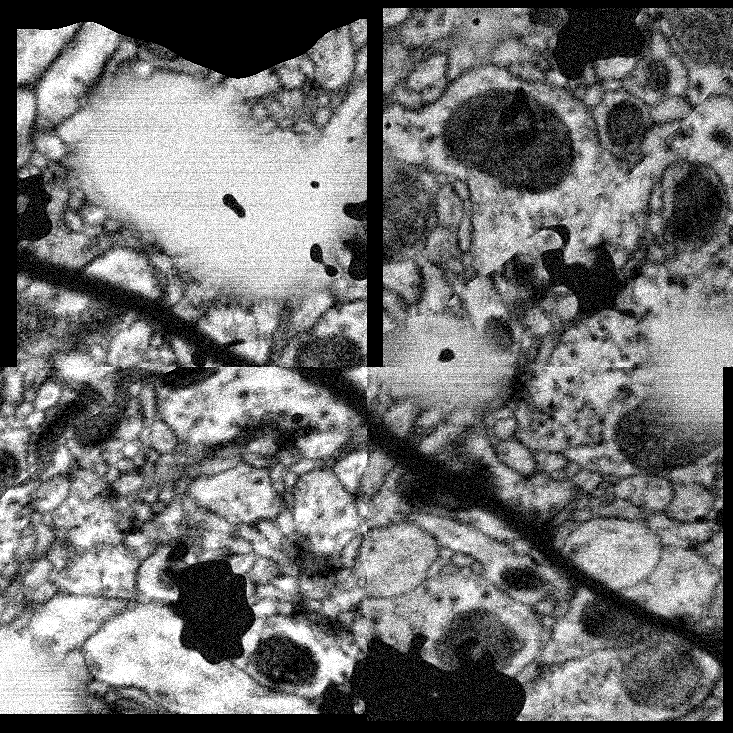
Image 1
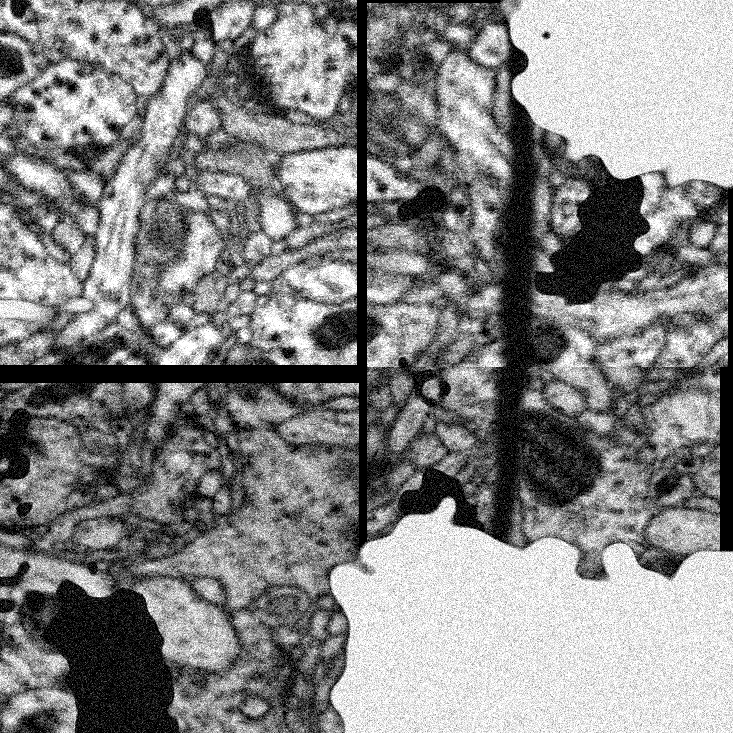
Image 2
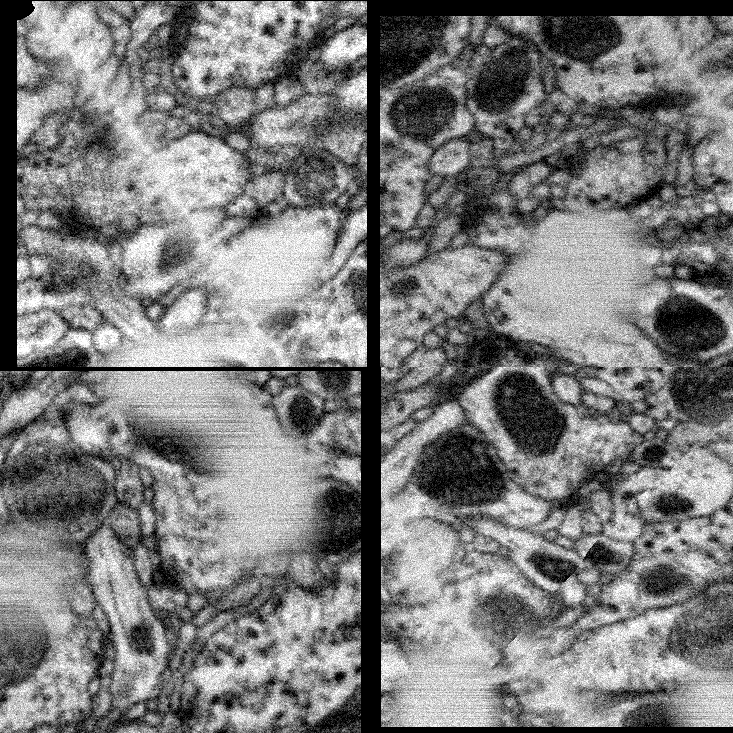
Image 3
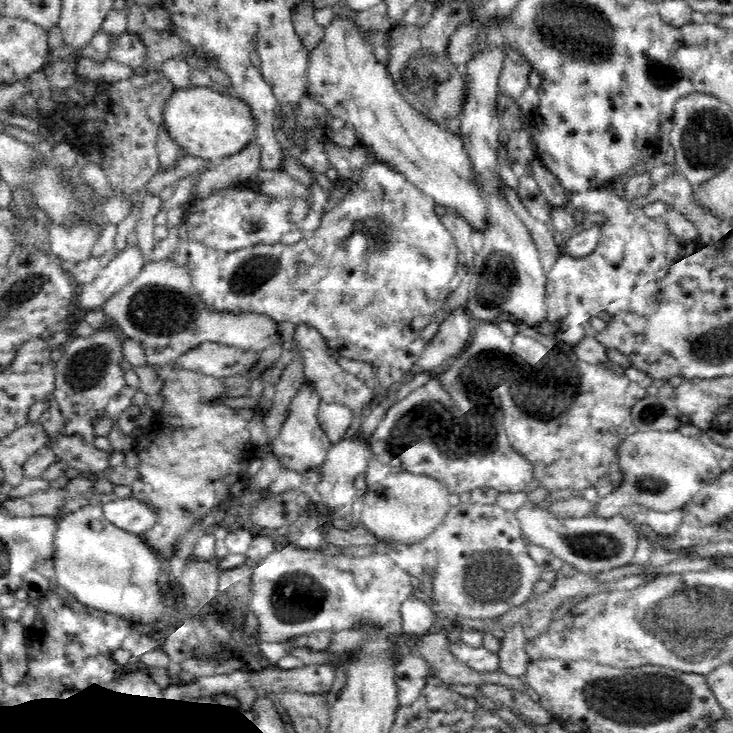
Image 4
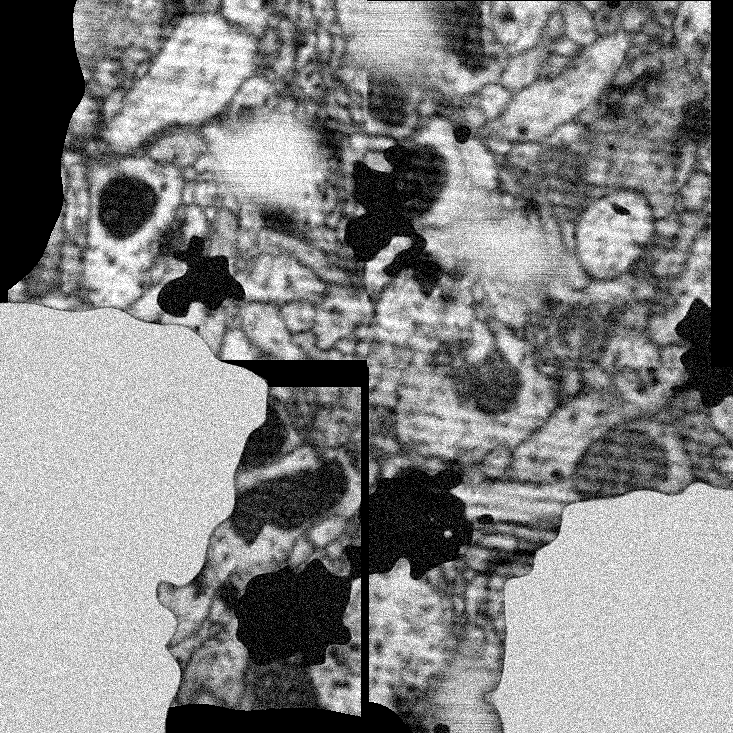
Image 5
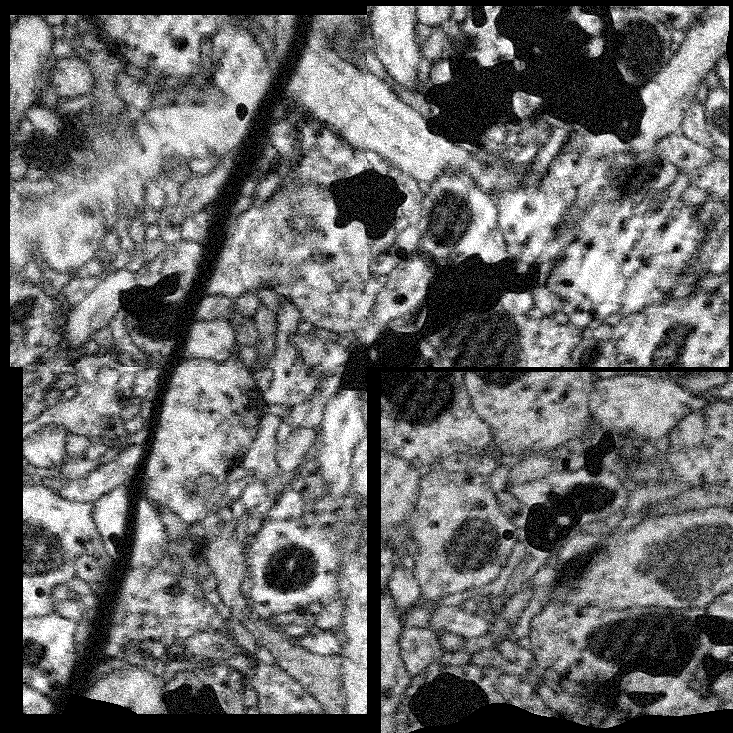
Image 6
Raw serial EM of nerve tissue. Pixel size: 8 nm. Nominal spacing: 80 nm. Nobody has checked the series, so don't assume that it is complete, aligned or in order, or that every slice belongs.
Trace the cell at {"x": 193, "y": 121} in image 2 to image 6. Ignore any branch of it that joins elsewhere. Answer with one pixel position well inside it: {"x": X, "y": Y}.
{"x": 72, "y": 78}

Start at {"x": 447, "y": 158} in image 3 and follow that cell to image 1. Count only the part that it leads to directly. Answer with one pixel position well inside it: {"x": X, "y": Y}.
{"x": 49, "y": 496}

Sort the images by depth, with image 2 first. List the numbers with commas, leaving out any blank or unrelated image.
2, 6, 4, 5, 3, 1

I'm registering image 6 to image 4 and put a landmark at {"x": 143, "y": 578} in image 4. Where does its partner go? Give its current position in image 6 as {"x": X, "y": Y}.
{"x": 159, "y": 538}

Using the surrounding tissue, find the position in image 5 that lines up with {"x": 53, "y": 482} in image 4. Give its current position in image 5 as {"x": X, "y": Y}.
{"x": 303, "y": 27}

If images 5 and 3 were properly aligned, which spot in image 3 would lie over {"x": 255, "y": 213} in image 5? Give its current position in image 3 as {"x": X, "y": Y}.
{"x": 659, "y": 202}

